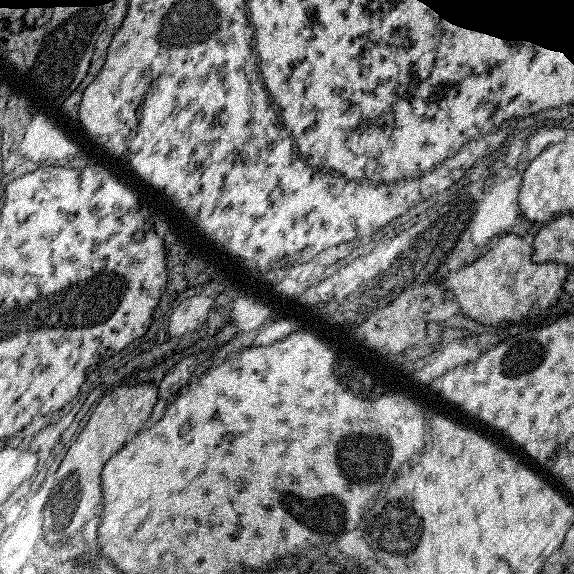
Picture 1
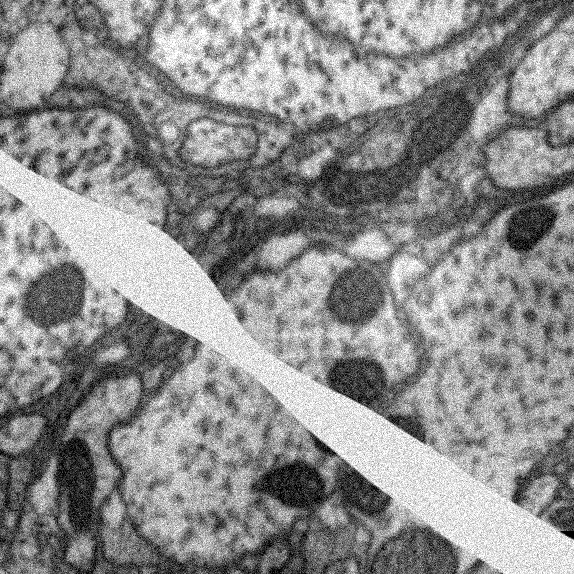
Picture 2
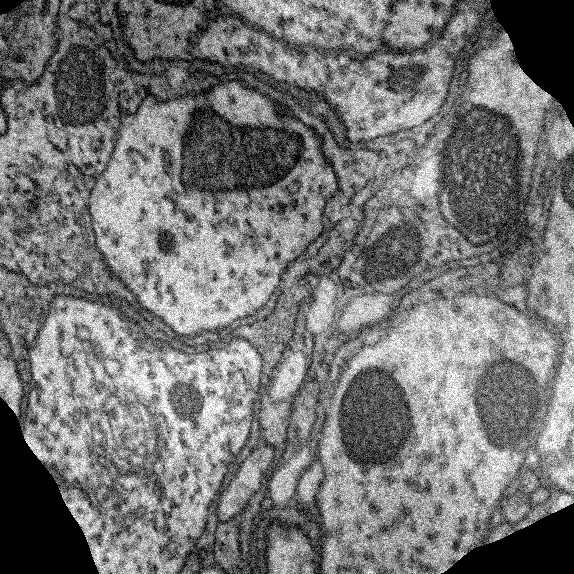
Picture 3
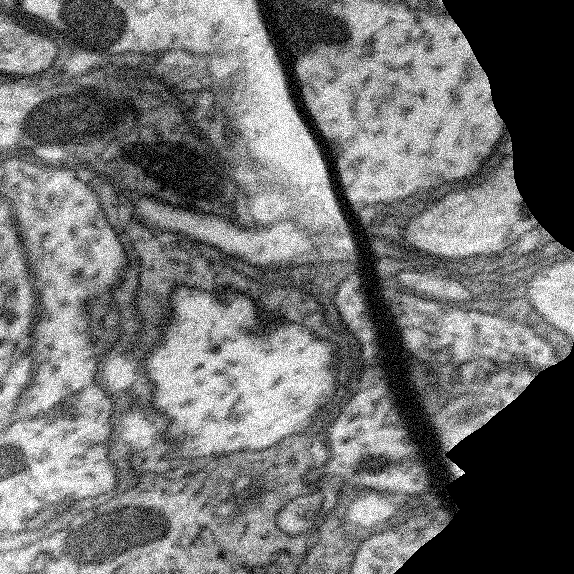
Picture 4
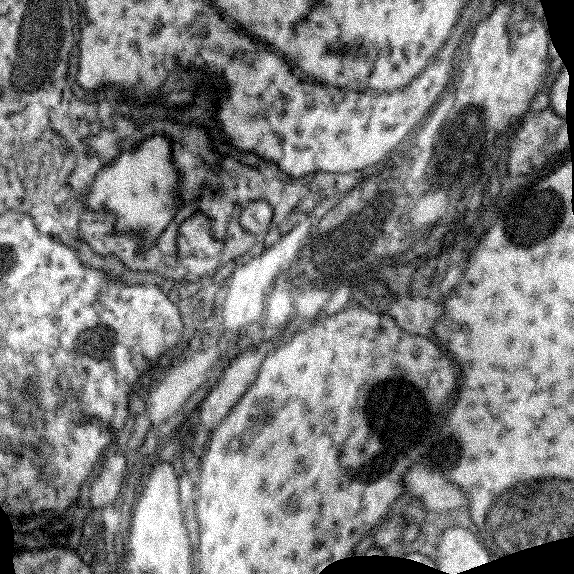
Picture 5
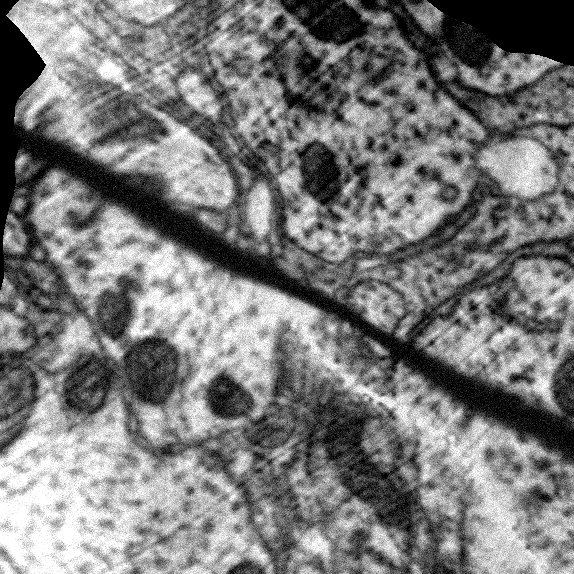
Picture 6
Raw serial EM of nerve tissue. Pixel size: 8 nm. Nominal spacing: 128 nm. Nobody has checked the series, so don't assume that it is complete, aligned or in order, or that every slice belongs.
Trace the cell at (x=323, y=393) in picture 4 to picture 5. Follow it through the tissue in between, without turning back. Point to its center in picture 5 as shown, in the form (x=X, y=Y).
(x=142, y=186)

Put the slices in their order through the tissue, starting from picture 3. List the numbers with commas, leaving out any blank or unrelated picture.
3, 4, 5, 6, 2, 1

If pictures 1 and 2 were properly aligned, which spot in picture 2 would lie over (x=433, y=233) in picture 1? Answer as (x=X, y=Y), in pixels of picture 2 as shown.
(x=444, y=107)

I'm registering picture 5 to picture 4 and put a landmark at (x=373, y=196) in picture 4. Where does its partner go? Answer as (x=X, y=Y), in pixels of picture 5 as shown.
(x=209, y=480)

